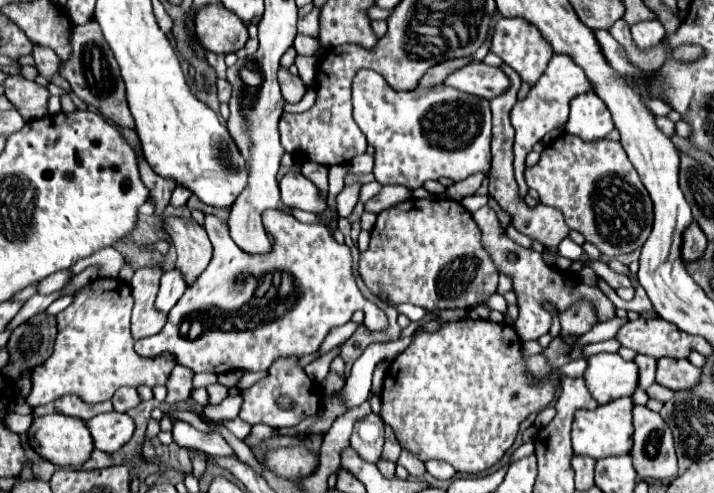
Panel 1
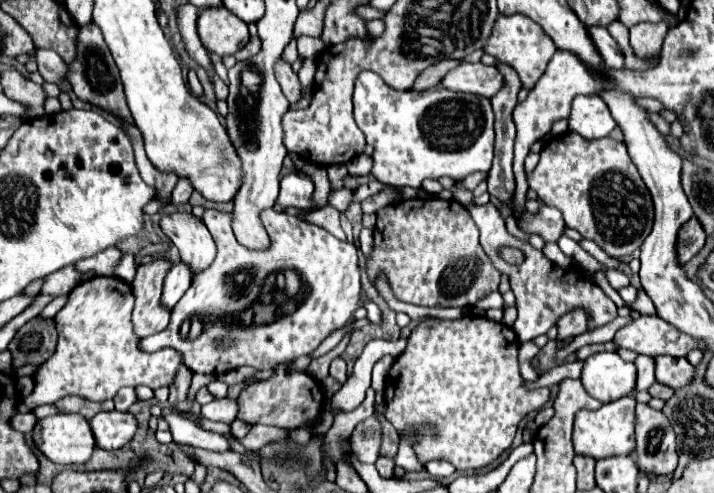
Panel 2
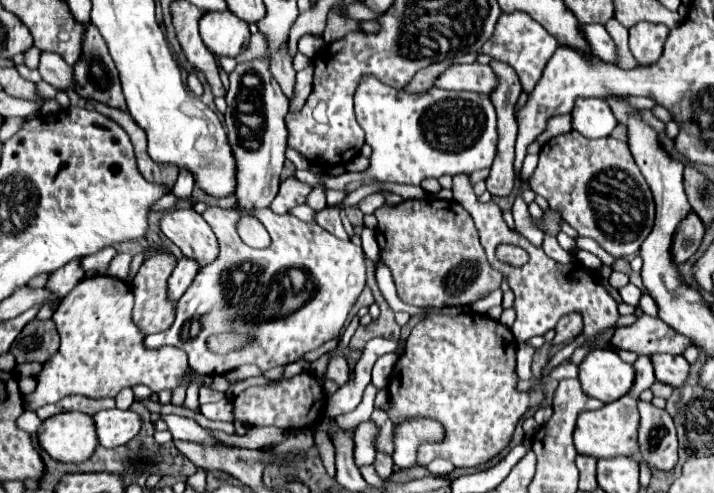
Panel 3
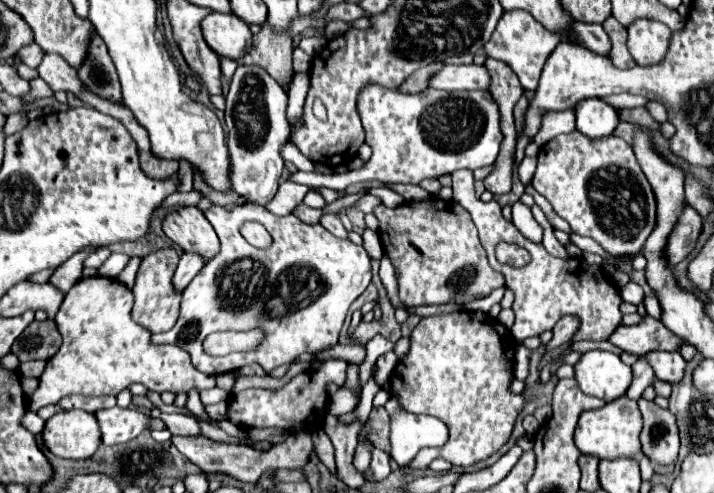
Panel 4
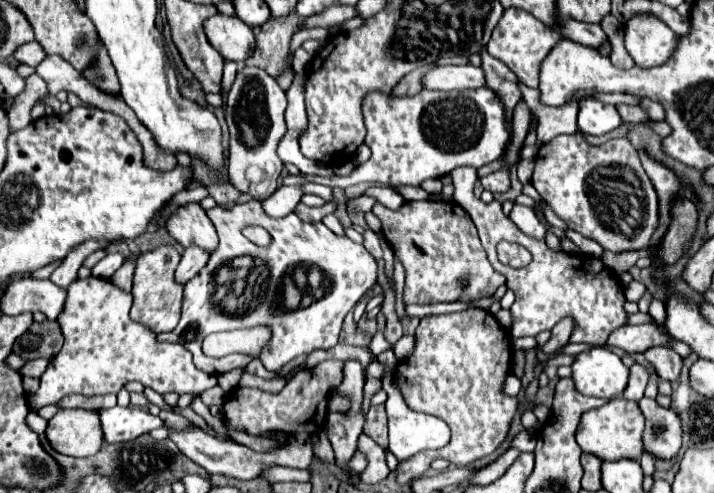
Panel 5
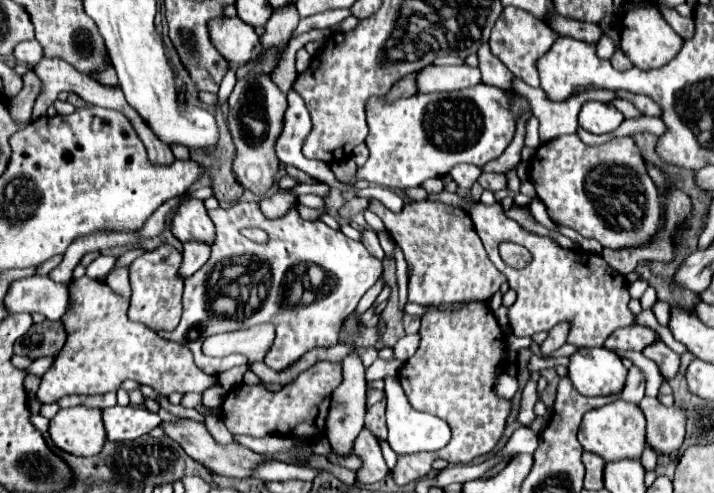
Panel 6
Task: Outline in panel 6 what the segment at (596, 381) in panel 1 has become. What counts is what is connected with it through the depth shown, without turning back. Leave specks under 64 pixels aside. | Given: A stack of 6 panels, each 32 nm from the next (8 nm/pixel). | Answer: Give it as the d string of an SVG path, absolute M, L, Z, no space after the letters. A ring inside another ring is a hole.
M578 348L568 364L568 378L584 396L618 394L626 374L618 354L606 348Z

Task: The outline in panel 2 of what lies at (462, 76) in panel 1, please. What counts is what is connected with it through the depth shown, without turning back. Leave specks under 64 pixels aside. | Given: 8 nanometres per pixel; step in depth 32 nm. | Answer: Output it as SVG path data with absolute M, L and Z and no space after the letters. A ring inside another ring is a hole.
M480 62L460 64L440 80L440 86L448 90L472 92L478 96L492 98L498 88L502 88L502 76L494 66L484 66Z

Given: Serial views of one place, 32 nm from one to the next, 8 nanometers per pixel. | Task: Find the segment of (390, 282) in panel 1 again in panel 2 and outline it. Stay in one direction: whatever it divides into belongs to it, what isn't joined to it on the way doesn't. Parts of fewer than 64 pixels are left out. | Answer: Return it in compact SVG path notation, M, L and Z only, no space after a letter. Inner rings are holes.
M434 196L402 200L398 204L386 206L376 212L378 224L374 230L374 252L366 264L368 274L376 280L376 274L384 270L394 288L398 300L422 306L474 306L480 298L498 290L500 272L492 266L486 252L478 242L478 228L468 216L468 210L456 200L440 200Z

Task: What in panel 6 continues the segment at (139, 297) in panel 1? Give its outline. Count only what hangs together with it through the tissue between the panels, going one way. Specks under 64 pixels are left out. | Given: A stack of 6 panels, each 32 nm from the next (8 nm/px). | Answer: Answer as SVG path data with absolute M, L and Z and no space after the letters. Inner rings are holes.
M162 244L152 252L136 258L128 266L132 298L128 308L128 318L132 322L140 322L150 330L174 330L182 316L182 278L180 278L180 262L182 252L178 252L170 244Z

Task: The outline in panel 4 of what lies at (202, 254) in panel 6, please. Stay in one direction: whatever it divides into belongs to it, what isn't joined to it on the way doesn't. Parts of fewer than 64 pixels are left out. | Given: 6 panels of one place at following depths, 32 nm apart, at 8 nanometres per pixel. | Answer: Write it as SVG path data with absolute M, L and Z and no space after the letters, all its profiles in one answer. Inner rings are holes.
M184 252L178 262L178 268L174 272L174 278L172 278L176 288L184 290L190 284L190 280L202 270L204 264L206 264L204 256L200 256L198 252Z

